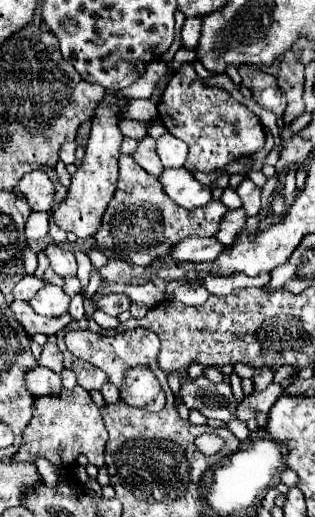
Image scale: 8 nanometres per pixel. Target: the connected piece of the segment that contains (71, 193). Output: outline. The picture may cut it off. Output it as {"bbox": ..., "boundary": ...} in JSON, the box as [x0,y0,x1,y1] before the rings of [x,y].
{"bbox":[54,92,122,238],"boundary":[[[106,92],[104,102],[96,108],[82,164],[78,166],[76,174],[72,176],[72,184],[68,188],[68,198],[64,202],[60,202],[54,210],[56,224],[66,232],[74,232],[78,238],[90,238],[100,230],[104,210],[116,190],[118,158],[120,158],[120,142],[122,142],[122,134],[118,128],[118,124],[120,124],[118,112],[122,112],[122,108],[116,108],[116,102],[118,102],[116,92]]]}

